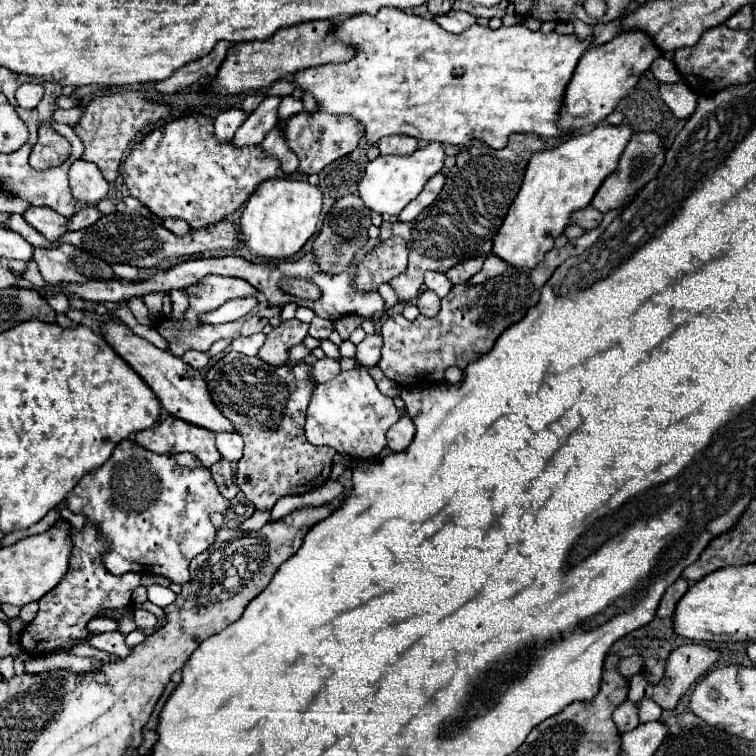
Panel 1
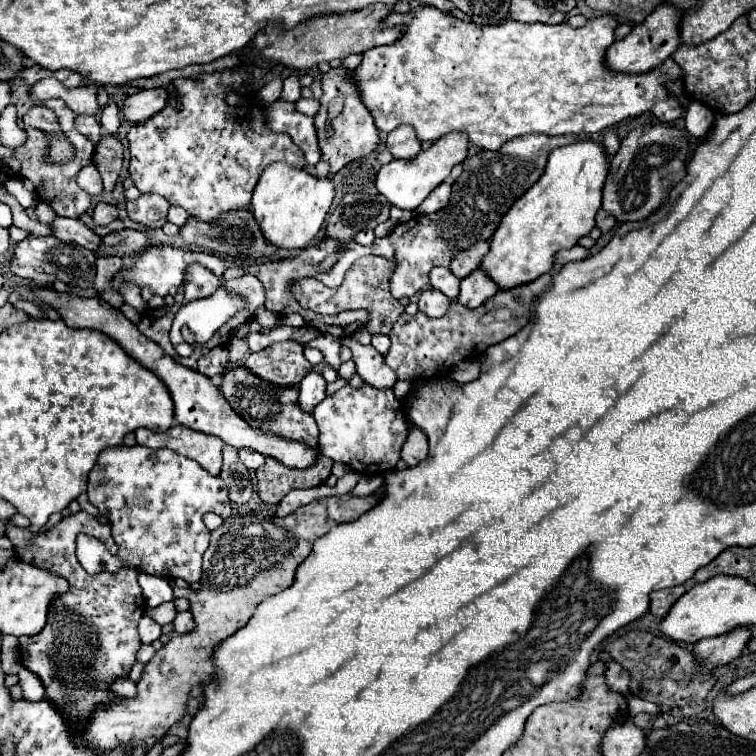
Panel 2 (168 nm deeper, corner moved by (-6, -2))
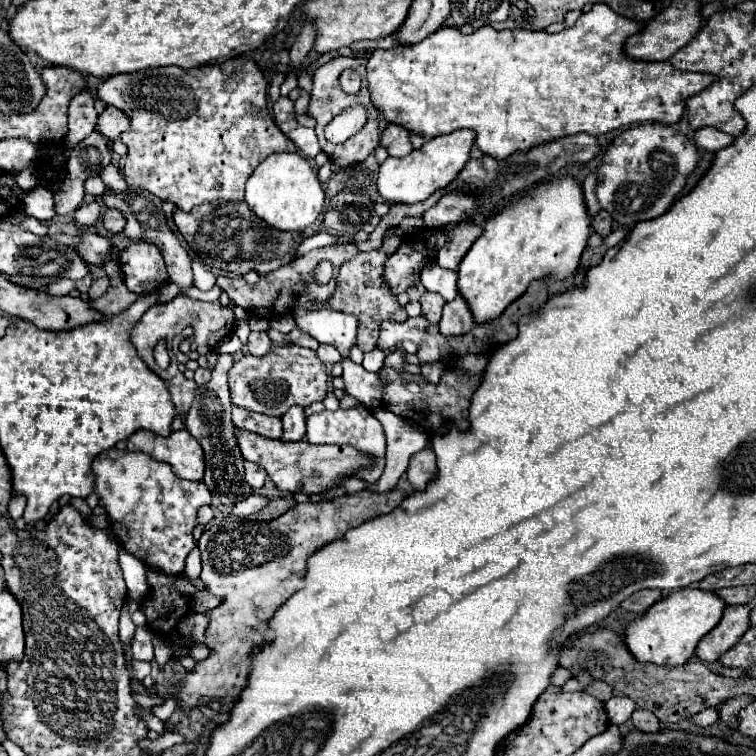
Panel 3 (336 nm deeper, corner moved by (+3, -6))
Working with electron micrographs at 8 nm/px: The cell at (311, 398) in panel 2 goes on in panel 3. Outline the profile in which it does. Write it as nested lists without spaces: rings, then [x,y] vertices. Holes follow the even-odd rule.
[[[292,406],[288,414],[282,416],[282,442],[298,442],[306,434],[306,422],[304,422],[304,410]]]

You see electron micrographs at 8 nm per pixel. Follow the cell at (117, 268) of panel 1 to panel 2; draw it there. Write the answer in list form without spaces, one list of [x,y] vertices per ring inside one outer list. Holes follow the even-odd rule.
[[[99,258],[97,260],[97,276],[93,282],[97,288],[97,294],[101,294],[109,286],[113,274],[117,274],[123,268],[125,268],[125,264],[121,258]]]

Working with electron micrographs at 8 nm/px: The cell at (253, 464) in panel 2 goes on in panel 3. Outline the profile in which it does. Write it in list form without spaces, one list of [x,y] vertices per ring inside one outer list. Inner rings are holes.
[[[246,462],[244,468],[246,468],[246,480],[248,480],[248,484],[252,488],[262,488],[266,484],[268,474],[266,474],[266,470],[262,466],[258,466],[254,462]]]

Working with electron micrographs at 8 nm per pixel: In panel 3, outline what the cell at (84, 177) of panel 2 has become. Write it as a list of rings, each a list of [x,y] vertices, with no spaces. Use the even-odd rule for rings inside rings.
[[[100,176],[88,178],[88,182],[84,184],[84,188],[86,188],[86,194],[88,194],[88,196],[102,196],[102,194],[106,192],[106,184],[102,182]]]

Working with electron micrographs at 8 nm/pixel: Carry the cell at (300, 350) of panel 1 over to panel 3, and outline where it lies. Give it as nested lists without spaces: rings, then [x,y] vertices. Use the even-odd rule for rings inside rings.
[[[320,346],[318,350],[316,350],[316,354],[318,354],[318,358],[324,362],[324,364],[334,364],[334,362],[340,362],[342,358],[340,358],[340,352],[334,348],[334,346]]]

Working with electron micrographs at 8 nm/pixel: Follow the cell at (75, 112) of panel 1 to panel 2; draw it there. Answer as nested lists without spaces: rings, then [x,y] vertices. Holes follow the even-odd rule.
[[[85,114],[75,116],[75,128],[77,128],[83,136],[87,136],[93,144],[95,144],[97,138],[101,138],[101,134],[103,134],[101,124],[97,122],[95,116],[85,116]]]

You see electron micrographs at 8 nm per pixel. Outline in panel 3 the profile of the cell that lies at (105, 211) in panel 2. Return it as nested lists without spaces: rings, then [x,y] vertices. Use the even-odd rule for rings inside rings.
[[[108,208],[106,214],[104,214],[104,218],[102,218],[102,222],[104,222],[106,230],[110,230],[112,234],[122,232],[124,226],[126,226],[126,218],[124,218],[124,214],[122,214],[120,210],[116,210],[116,208]]]

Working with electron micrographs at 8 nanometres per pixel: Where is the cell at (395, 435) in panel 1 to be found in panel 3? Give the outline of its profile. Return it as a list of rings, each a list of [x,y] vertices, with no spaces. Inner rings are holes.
[[[424,448],[410,458],[408,466],[408,480],[414,490],[426,490],[426,486],[436,478],[436,454],[432,448]]]

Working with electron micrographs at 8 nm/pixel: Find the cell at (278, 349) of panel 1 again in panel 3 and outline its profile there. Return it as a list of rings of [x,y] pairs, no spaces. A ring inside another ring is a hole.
[[[290,344],[274,346],[266,356],[242,356],[228,370],[228,386],[232,404],[264,416],[282,418],[290,406],[308,408],[312,402],[322,402],[328,394],[328,372],[314,350]]]

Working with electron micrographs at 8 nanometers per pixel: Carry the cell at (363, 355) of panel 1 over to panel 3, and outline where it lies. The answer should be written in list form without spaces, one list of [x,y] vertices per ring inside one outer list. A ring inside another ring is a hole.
[[[350,358],[342,360],[342,366],[344,366],[342,378],[346,384],[344,386],[346,394],[358,398],[364,406],[368,406],[368,410],[380,408],[380,394],[384,388],[384,382],[380,380],[380,376],[354,364]]]

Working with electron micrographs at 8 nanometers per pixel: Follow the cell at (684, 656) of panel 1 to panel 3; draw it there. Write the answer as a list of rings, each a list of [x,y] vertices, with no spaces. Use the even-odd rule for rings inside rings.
[[[726,606],[720,624],[706,634],[698,646],[696,656],[702,662],[716,662],[724,652],[734,648],[744,632],[750,628],[750,606]]]

